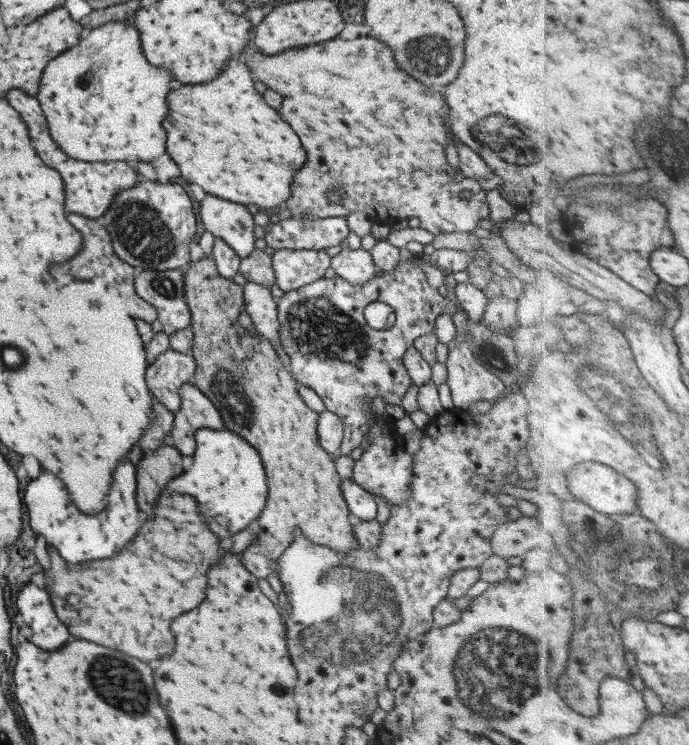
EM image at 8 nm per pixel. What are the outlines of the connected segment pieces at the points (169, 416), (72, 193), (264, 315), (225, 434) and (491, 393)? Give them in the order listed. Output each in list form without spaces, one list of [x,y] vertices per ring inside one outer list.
[[[153,399],[153,412],[146,432],[140,438],[142,450],[155,451],[164,443],[174,446],[171,435],[175,413],[168,410],[158,399]]]
[[[10,90],[6,94],[6,100],[8,104],[20,112],[20,116],[24,118],[26,126],[28,126],[28,132],[30,132],[30,138],[32,138],[32,144],[38,152],[38,156],[44,160],[46,166],[54,168],[60,172],[62,180],[64,180],[64,194],[66,194],[66,210],[68,212],[74,212],[74,214],[82,214],[82,216],[88,216],[88,218],[100,218],[110,203],[113,203],[114,197],[117,196],[119,190],[126,190],[132,188],[140,178],[139,174],[130,164],[122,161],[108,161],[108,162],[78,162],[78,160],[72,160],[68,158],[56,144],[54,140],[50,138],[48,134],[48,126],[46,126],[46,117],[41,109],[39,100],[32,98],[20,90]]]
[[[247,282],[243,286],[243,297],[245,311],[258,333],[272,344],[272,348],[278,350],[278,356],[282,356],[288,362],[287,357],[282,353],[282,345],[280,345],[277,303],[274,302],[270,289],[255,282]]]
[[[199,428],[195,432],[195,443],[196,448],[192,455],[194,464],[190,464],[190,468],[184,469],[168,482],[167,492],[193,496],[198,503],[198,514],[203,516],[208,528],[222,541],[229,542],[233,535],[256,521],[266,506],[268,489],[265,468],[258,451],[245,438],[228,428]]]
[[[458,310],[453,316],[453,322],[456,326],[456,338],[448,344],[447,385],[451,391],[451,398],[456,409],[468,409],[478,401],[497,401],[508,389],[505,383],[497,376],[494,376],[489,370],[486,370],[480,363],[472,350],[470,350],[470,327],[468,327],[468,314],[464,310]]]

